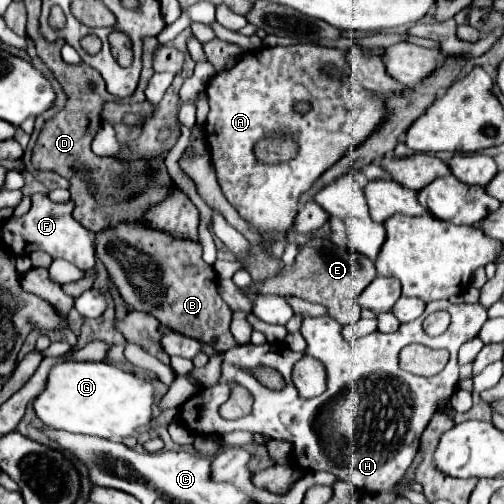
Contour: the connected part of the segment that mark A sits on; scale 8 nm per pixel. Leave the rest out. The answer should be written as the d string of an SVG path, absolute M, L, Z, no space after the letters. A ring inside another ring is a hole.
M296 44L296 46L276 46L276 48L262 48L258 52L248 52L230 70L222 70L210 80L206 88L210 112L204 124L206 140L210 146L210 158L222 194L238 210L238 214L252 226L252 230L258 230L264 236L270 232L288 236L294 216L298 212L298 202L302 192L306 192L318 180L318 176L322 176L326 168L338 162L352 146L362 144L386 116L382 100L364 90L356 80L352 80L352 84L348 86L344 80L346 76L350 76L346 50ZM326 62L332 62L342 72L328 74L324 70ZM298 102L308 102L310 110L304 114L296 112L294 106ZM266 136L294 140L298 146L296 156L288 162L278 162L278 164L258 162L254 146Z

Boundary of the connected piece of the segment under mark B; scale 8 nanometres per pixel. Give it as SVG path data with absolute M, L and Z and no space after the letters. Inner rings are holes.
M122 222L116 228L96 232L96 256L106 266L120 296L132 310L152 314L160 324L184 336L210 344L216 352L236 346L230 334L232 310L218 294L218 276L202 260L202 248L194 242L174 240L140 226L138 222Z

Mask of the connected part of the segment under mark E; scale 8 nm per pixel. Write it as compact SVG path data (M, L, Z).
M312 238L306 246L300 248L296 262L292 266L286 266L280 276L266 280L264 284L254 284L254 288L262 294L292 294L302 300L322 304L328 314L338 320L342 326L354 324L360 320L360 306L358 296L362 290L374 280L376 268L374 262L358 252L350 252L348 248L334 246L330 240L324 238Z

